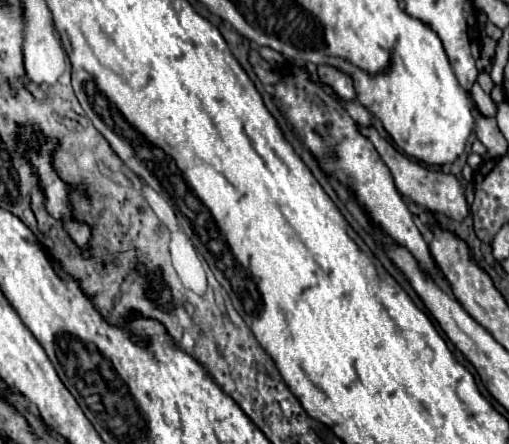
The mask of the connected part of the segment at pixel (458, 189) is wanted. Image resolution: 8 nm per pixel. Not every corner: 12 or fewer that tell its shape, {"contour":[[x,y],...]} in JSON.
{"contour":[[361,127],[401,195],[449,219],[469,207],[455,175],[399,153],[375,127]]}

